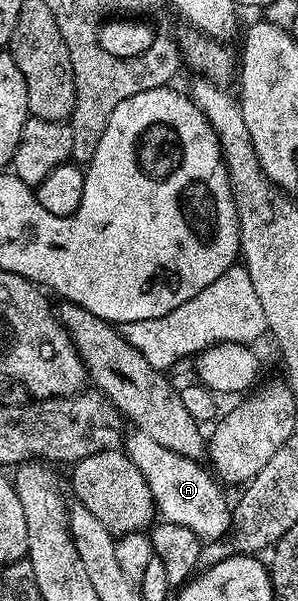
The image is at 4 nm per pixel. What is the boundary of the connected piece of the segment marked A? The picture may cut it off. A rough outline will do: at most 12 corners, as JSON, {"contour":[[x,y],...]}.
{"contour":[[133,431],[126,455],[159,515],[204,542],[233,509],[201,461]]}

